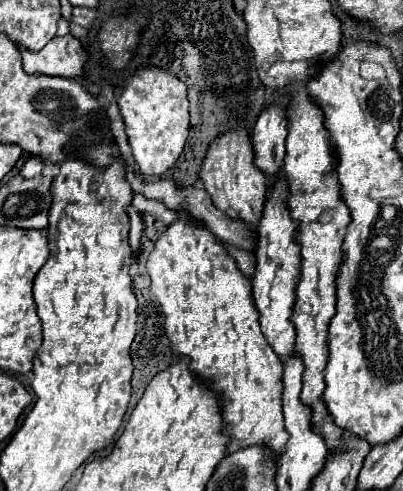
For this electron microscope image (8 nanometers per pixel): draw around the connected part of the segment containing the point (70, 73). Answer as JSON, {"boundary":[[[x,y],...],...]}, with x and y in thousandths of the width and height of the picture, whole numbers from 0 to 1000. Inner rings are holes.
{"boundary":[[[181,71],[136,75],[107,104],[77,108],[52,104],[57,141],[72,153],[122,153],[122,157],[166,157],[186,161],[211,153],[211,136],[221,128],[221,108],[201,96],[201,88]]]}

